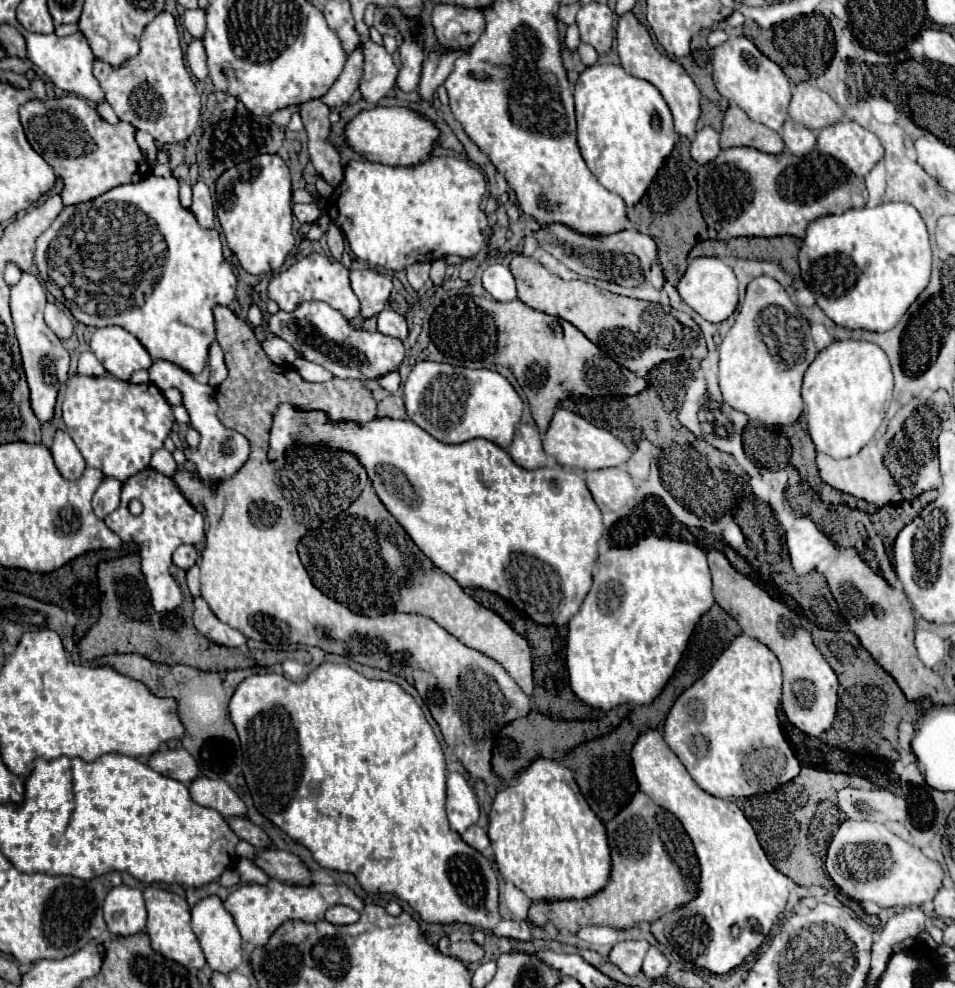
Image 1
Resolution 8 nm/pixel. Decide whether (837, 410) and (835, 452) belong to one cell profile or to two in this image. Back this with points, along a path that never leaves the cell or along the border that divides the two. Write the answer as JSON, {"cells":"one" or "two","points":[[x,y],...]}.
{"cells":"one","points":[[832,431]]}

